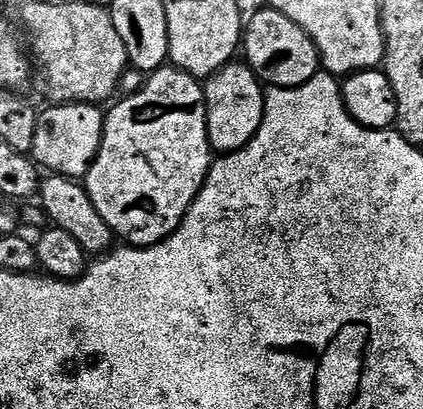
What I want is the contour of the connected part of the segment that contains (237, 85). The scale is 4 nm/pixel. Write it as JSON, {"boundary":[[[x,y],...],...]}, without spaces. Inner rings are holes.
{"boundary":[[[234,61],[203,83],[207,105],[207,133],[209,146],[214,152],[241,151],[259,133],[265,116],[265,92],[257,74],[244,61]]]}

